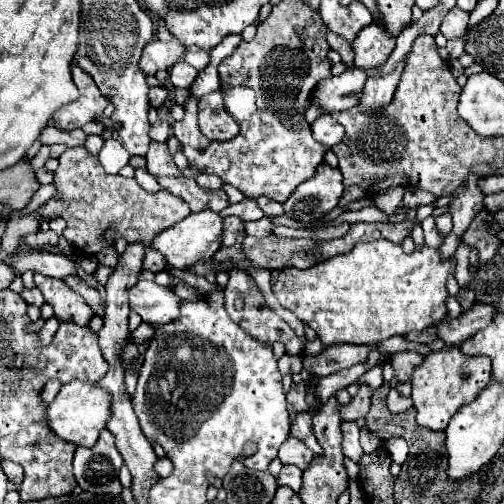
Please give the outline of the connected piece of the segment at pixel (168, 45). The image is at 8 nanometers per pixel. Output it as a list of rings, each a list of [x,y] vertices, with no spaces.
[[[153,39],[149,41],[149,47],[143,49],[139,67],[143,69],[143,73],[155,75],[157,69],[169,69],[173,63],[177,63],[177,59],[181,59],[183,53],[185,53],[185,45],[179,39],[171,39],[171,41]]]

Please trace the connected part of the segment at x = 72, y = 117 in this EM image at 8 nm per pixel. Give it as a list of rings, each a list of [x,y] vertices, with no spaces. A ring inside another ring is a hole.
[[[77,63],[71,65],[71,73],[73,73],[73,81],[79,87],[79,99],[73,101],[71,105],[61,107],[61,111],[57,111],[53,115],[55,127],[59,131],[69,131],[69,129],[83,129],[85,133],[97,133],[101,135],[105,127],[101,127],[101,117],[103,117],[103,109],[109,105],[109,99],[105,99],[99,93],[99,87],[95,85],[95,81],[91,79],[91,75],[87,75],[85,71],[81,71],[77,67]]]

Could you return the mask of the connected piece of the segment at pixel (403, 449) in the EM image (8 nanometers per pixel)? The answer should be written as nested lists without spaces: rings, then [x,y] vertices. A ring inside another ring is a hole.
[[[389,439],[389,441],[385,441],[385,445],[389,447],[389,455],[391,455],[391,459],[393,459],[393,463],[403,463],[405,459],[407,459],[407,443],[405,443],[405,439]]]

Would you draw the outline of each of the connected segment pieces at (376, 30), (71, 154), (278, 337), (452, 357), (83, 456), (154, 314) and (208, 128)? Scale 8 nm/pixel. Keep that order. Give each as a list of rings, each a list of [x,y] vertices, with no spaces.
[[[371,23],[363,31],[359,31],[357,39],[353,41],[355,67],[371,69],[383,65],[391,55],[393,47],[395,47],[393,37],[385,35],[385,29],[381,29],[379,23]]]
[[[71,147],[59,157],[53,183],[61,201],[47,201],[41,215],[61,215],[67,221],[63,237],[75,249],[85,251],[87,255],[97,255],[101,249],[115,247],[117,239],[125,239],[127,243],[139,241],[145,247],[143,267],[153,273],[163,271],[165,263],[149,243],[157,233],[191,213],[189,205],[183,199],[177,199],[171,191],[159,189],[157,193],[149,193],[135,179],[123,179],[121,175],[107,173],[99,163],[99,157],[91,155],[85,147]]]
[[[241,269],[229,271],[229,283],[225,287],[225,311],[229,313],[229,317],[237,325],[241,325],[245,329],[245,333],[255,337],[257,341],[263,341],[263,343],[279,341],[279,343],[285,345],[287,355],[301,355],[303,353],[307,339],[305,337],[297,337],[295,331],[277,313],[273,313],[273,309],[265,303],[265,297],[259,291],[259,287],[253,281],[253,277],[249,273],[241,271]]]
[[[459,347],[441,349],[425,357],[425,361],[415,367],[413,385],[413,407],[417,409],[417,423],[431,431],[445,431],[449,419],[467,403],[471,403],[477,393],[491,381],[491,363],[485,357],[463,355]]]
[[[103,429],[93,447],[77,447],[73,457],[73,473],[83,491],[95,495],[121,495],[117,479],[123,459],[115,447],[113,435]]]
[[[139,281],[129,289],[129,305],[143,321],[165,325],[179,315],[179,295],[171,287],[161,287],[155,281]]]
[[[219,89],[199,99],[199,129],[205,137],[215,141],[229,141],[239,133],[237,121],[225,111],[223,97]]]

